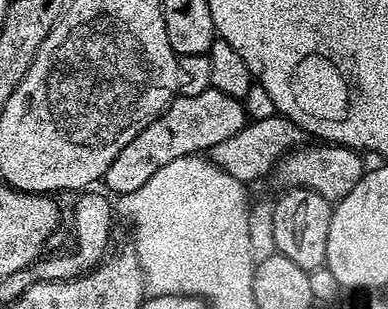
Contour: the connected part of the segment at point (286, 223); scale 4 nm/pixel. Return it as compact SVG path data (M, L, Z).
M296 186L285 190L285 193L277 200L277 205L273 208L273 244L280 255L291 258L295 266L299 266L303 271L313 274L316 268L325 268L327 258L327 234L331 230L331 218L333 217L334 205L310 188L298 188Z

